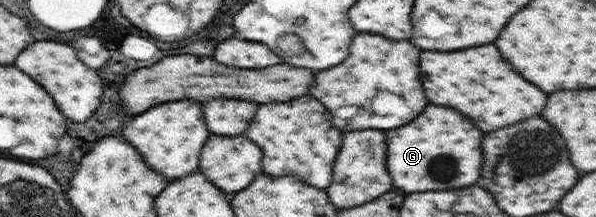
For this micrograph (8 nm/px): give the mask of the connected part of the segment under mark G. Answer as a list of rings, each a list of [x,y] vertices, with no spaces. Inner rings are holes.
[[[429,104],[413,124],[387,132],[387,166],[393,184],[405,192],[427,192],[427,190],[451,190],[477,184],[481,176],[483,150],[481,130],[475,128],[467,116],[453,108]]]

